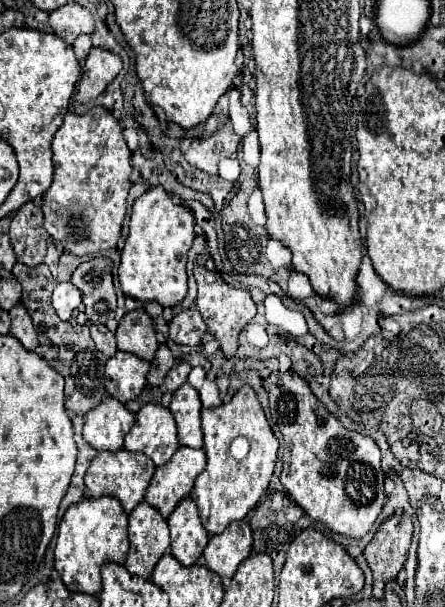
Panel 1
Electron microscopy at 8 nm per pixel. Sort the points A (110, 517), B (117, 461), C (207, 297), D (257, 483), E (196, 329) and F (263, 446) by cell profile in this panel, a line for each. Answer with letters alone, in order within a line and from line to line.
A
B
C
D F
E

